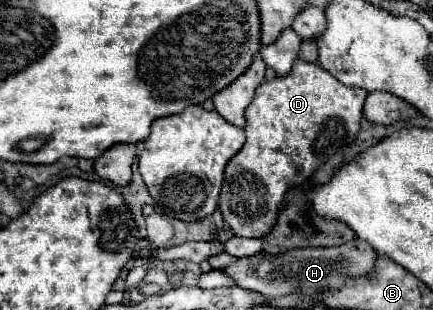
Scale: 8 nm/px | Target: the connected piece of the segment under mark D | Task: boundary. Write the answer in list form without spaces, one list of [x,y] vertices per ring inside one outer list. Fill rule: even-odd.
[[[295,60],[293,68],[287,76],[277,76],[273,80],[265,80],[257,90],[253,102],[245,110],[245,134],[247,142],[235,154],[225,168],[223,188],[219,196],[219,210],[223,220],[233,228],[235,236],[261,238],[265,236],[273,224],[277,222],[279,206],[283,202],[283,194],[291,184],[299,186],[339,148],[347,146],[359,132],[363,104],[367,100],[367,90],[347,88],[335,76],[321,70],[319,64]]]

